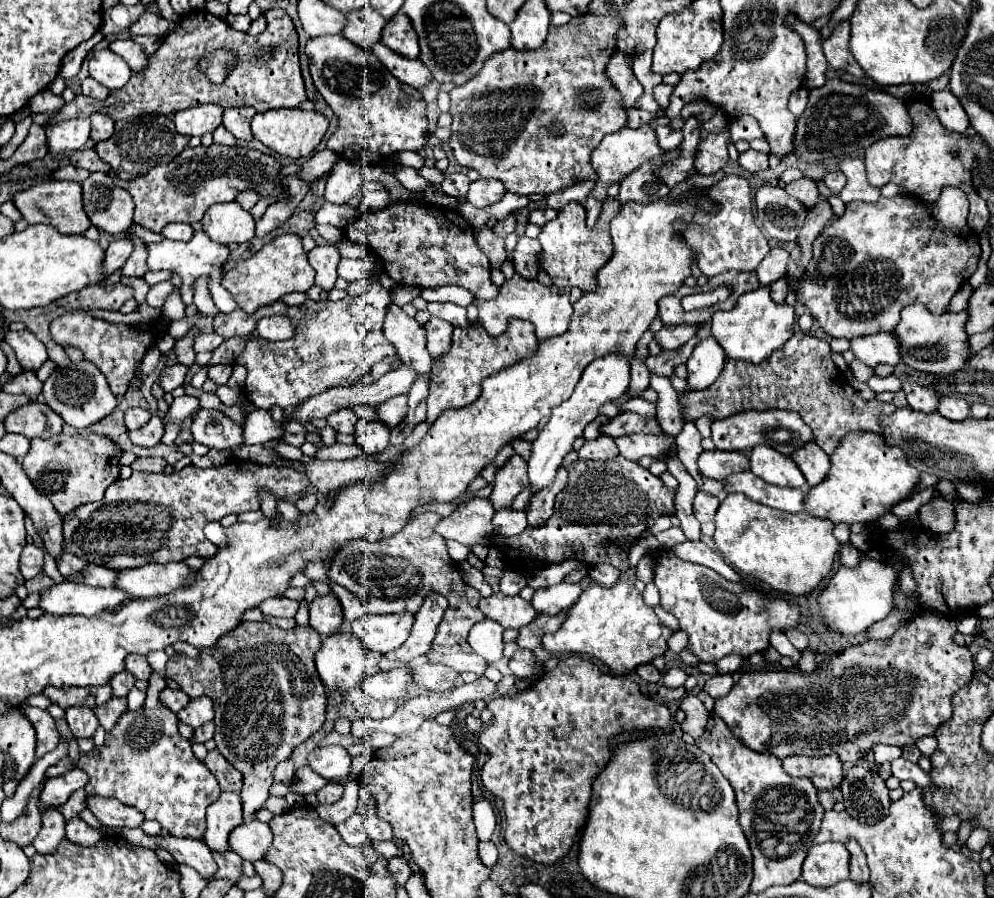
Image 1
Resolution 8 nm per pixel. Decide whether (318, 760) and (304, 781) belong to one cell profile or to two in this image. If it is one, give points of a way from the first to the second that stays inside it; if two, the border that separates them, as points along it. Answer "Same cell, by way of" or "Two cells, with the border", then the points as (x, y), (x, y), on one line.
Two cells, with the border (308, 764), (318, 775), (321, 775), (322, 777), (324, 777), (324, 779), (329, 780)

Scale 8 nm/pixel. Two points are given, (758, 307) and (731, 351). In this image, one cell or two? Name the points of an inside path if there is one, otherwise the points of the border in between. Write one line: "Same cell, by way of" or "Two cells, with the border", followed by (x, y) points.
Same cell, by way of (737, 337)

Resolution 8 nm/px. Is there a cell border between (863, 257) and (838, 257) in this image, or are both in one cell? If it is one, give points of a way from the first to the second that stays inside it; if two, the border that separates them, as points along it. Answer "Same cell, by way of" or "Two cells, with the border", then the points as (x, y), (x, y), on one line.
Same cell, by way of (849, 266)

